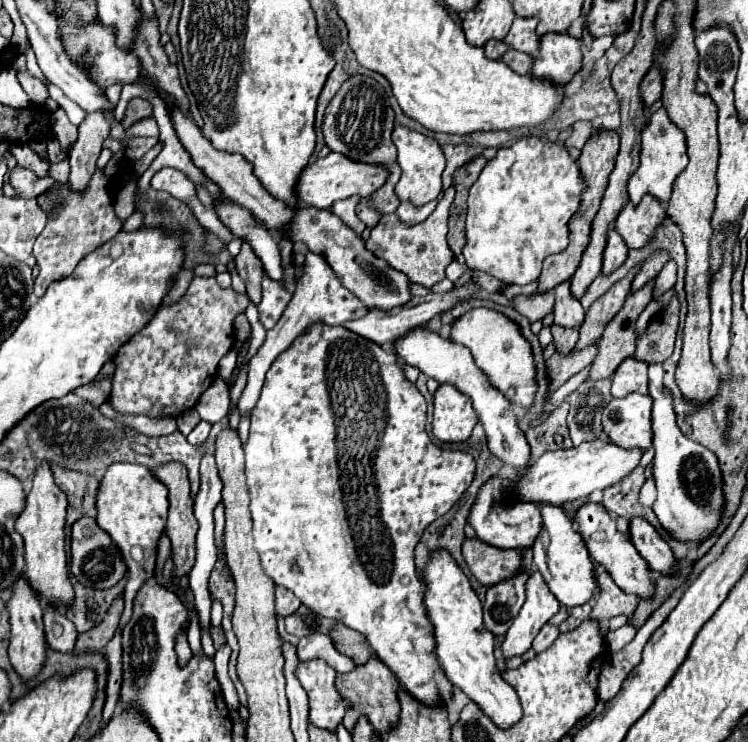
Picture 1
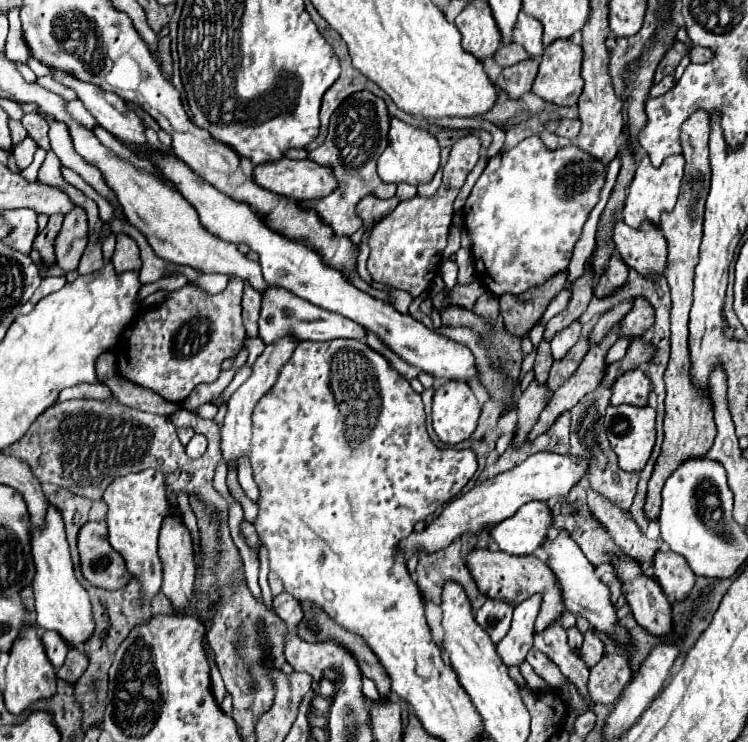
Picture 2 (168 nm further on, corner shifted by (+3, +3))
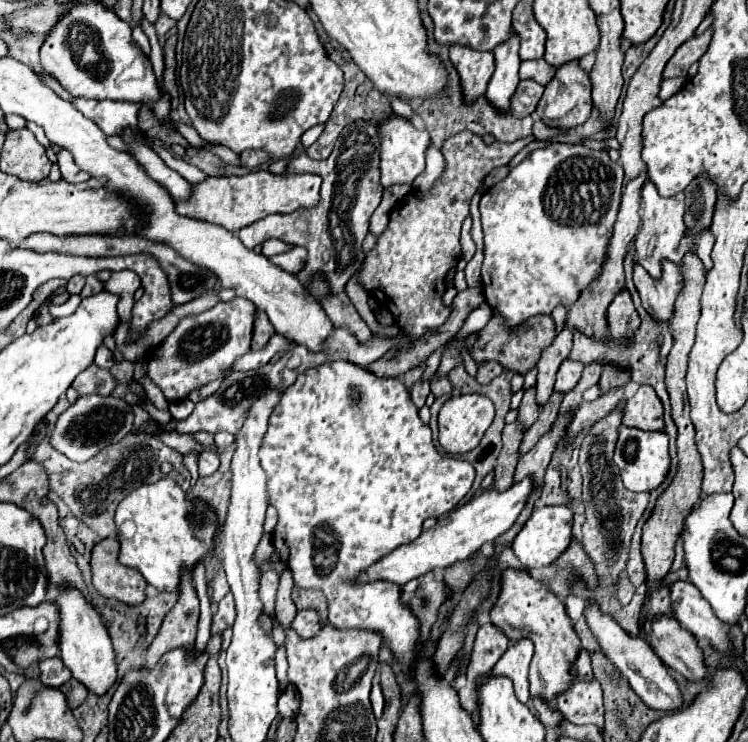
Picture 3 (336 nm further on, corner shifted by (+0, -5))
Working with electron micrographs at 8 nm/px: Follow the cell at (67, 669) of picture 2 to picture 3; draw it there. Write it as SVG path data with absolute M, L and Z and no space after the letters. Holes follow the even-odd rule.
M76 679L66 681L60 689L62 689L62 693L66 695L66 701L68 701L68 707L70 707L70 709L78 707L78 705L86 699L86 695L88 695L86 687L82 687L82 683L78 683Z

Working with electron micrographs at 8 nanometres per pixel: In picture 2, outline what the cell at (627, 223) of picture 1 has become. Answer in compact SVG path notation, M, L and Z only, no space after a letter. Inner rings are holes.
M623 221L615 225L615 249L627 267L643 277L661 275L667 267L667 241L659 227L643 223L639 231L631 231Z

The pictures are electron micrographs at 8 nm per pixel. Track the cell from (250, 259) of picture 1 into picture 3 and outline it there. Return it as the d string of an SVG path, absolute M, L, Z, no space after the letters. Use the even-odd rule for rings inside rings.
M256 311L252 349L254 349L254 351L262 349L262 347L268 343L268 339L270 339L270 335L272 335L272 333L274 333L274 327L272 327L272 323L266 319L266 315L262 315L262 311Z

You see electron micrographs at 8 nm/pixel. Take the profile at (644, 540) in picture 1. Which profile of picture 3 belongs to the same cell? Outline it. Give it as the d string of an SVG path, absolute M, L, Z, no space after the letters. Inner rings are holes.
M690 581L672 583L670 599L674 617L680 621L684 629L688 629L694 637L708 639L714 645L714 649L722 653L730 649L726 625L714 615L710 603L702 599L700 591Z

